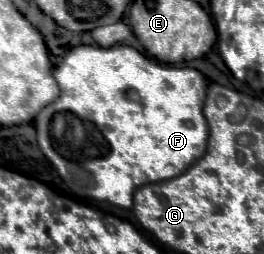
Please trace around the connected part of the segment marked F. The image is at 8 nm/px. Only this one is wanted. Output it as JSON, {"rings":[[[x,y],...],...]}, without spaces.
{"rings":[[[78,45],[78,47],[68,51],[68,55],[62,59],[62,63],[58,67],[54,67],[54,79],[58,81],[60,97],[54,103],[50,103],[48,107],[44,107],[44,111],[40,111],[40,115],[36,115],[36,119],[34,119],[38,147],[40,147],[40,151],[44,151],[46,159],[56,167],[56,171],[64,179],[64,183],[80,197],[90,197],[90,199],[96,199],[96,201],[108,201],[108,203],[118,205],[122,209],[130,209],[132,207],[132,195],[138,187],[142,187],[146,183],[156,183],[156,181],[164,181],[164,179],[172,179],[172,177],[180,175],[192,163],[196,163],[206,151],[208,125],[206,125],[206,119],[204,119],[204,113],[202,113],[202,105],[204,105],[208,81],[196,69],[160,65],[160,63],[144,57],[134,47],[128,47],[128,45],[112,45],[112,47]]]}

